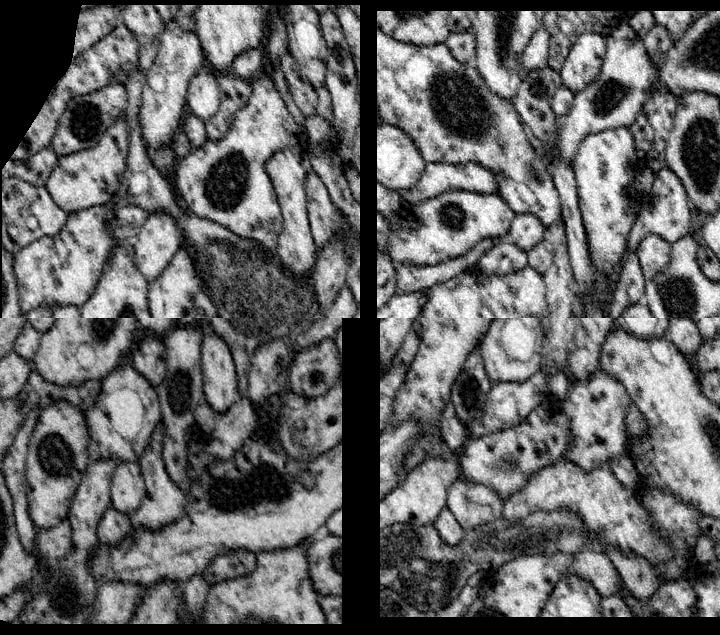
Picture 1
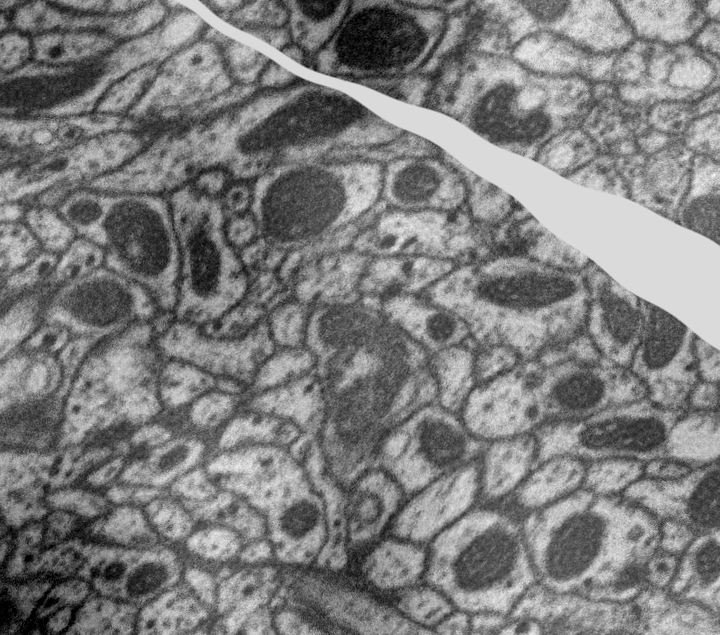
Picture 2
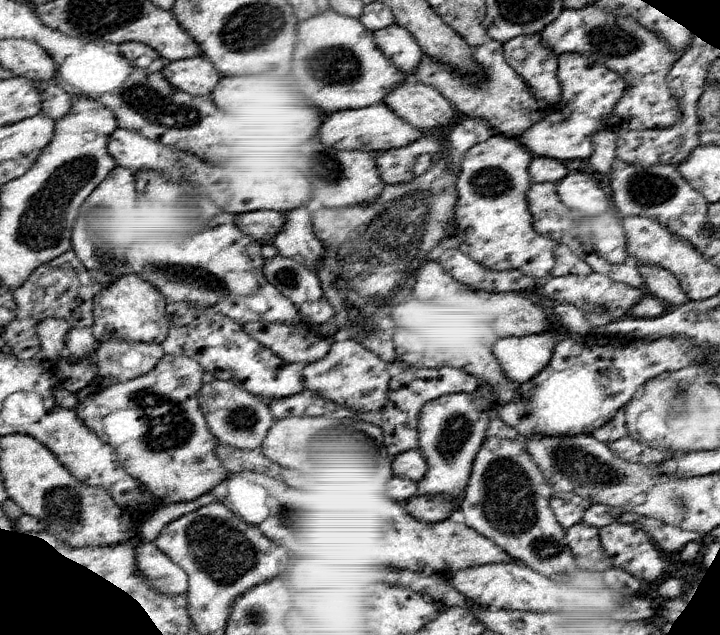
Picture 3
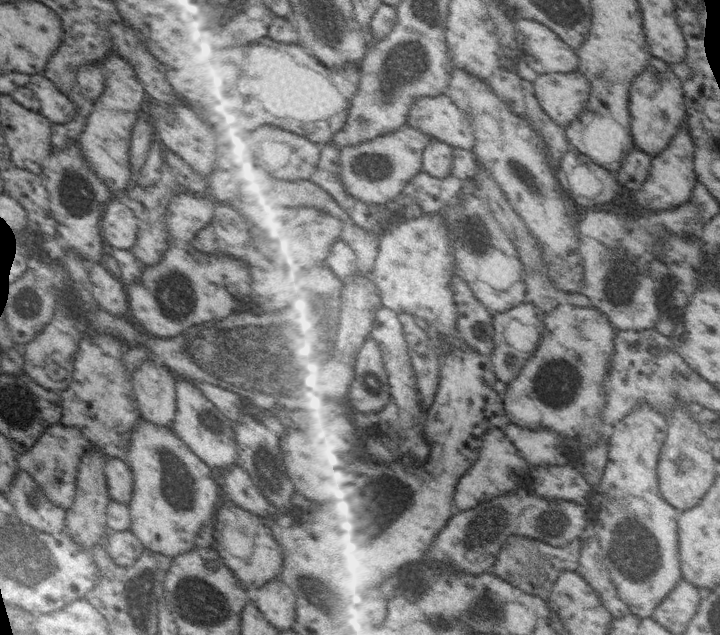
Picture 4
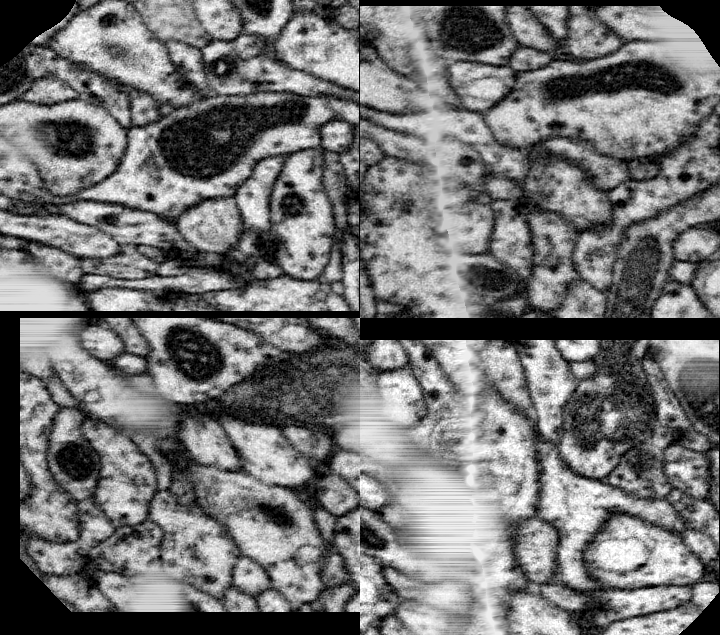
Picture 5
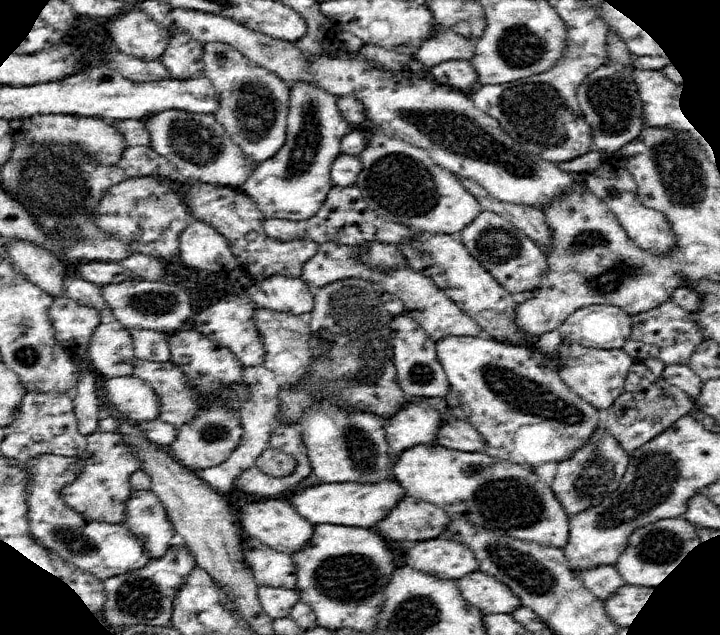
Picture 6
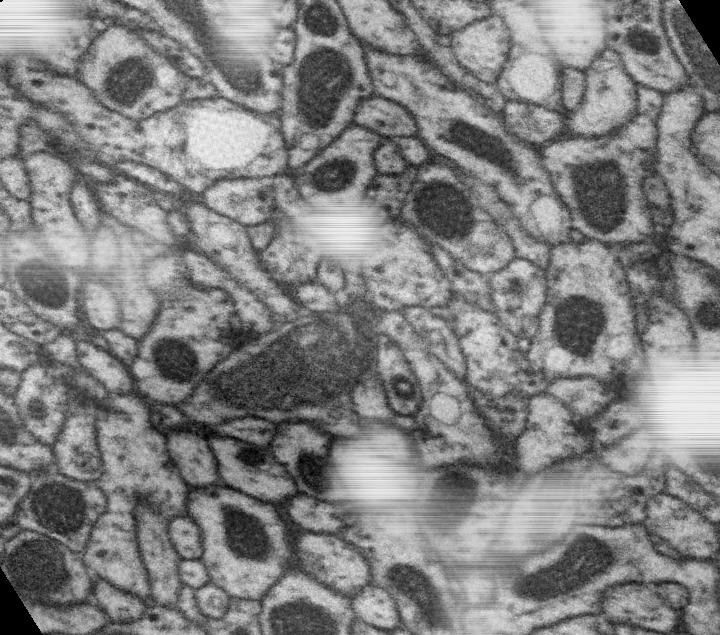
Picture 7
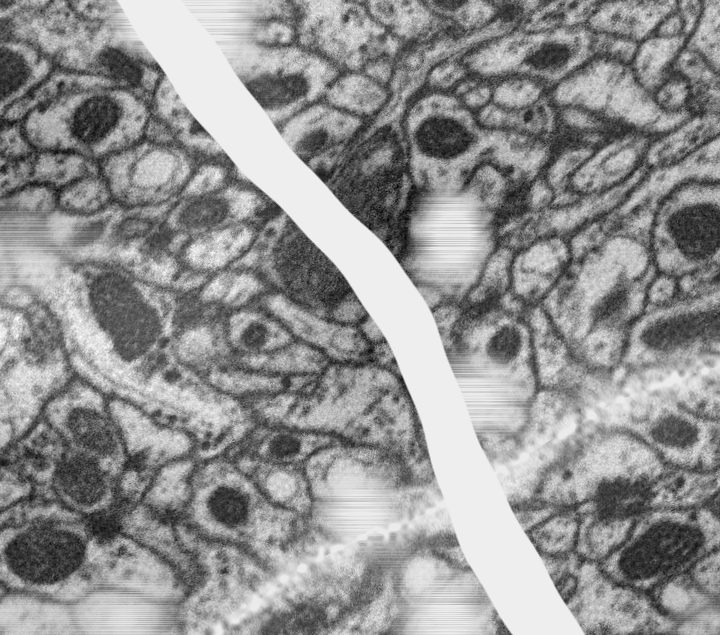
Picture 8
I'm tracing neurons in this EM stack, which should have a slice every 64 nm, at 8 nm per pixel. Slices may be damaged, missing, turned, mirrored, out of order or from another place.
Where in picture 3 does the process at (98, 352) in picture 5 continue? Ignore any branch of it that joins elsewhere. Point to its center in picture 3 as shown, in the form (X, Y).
(580, 191)

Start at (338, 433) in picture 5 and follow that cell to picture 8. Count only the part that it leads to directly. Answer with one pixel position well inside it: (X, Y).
(212, 250)

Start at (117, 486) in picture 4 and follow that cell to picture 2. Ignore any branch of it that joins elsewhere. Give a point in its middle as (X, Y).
(422, 605)

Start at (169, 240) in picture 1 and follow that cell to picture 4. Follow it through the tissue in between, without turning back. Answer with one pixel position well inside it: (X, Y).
(154, 389)

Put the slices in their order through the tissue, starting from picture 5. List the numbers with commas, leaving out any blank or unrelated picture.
5, 1, 8, 4, 7, 3, 2, 6

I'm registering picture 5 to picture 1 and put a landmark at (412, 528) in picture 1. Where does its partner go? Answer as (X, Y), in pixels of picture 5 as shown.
(576, 404)

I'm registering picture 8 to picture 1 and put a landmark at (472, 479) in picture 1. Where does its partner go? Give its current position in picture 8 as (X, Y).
(202, 480)

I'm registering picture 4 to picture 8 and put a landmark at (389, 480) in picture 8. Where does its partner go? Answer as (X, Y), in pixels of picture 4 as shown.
(486, 221)

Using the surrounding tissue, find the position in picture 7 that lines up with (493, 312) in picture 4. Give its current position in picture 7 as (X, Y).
(491, 277)

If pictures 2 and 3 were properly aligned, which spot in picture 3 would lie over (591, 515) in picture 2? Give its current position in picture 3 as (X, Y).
(224, 48)

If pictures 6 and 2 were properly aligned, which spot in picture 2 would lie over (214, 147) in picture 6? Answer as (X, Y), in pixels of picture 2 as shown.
(129, 293)

